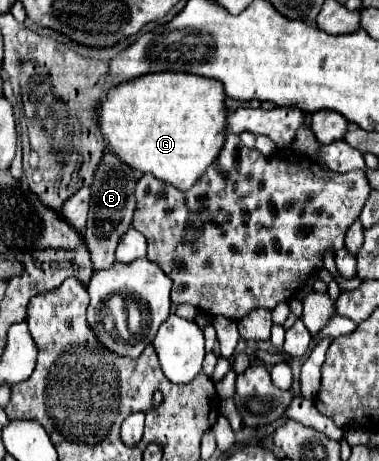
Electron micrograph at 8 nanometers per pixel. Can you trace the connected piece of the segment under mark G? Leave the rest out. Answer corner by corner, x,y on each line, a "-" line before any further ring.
191,73
143,75
141,79
133,79
121,87
115,87
113,91
107,91
97,119
105,141
113,147
121,161
135,167
135,171
151,173
157,179
187,191
211,167
227,139
229,109
225,99
227,95
223,83
217,83
215,79
205,79

